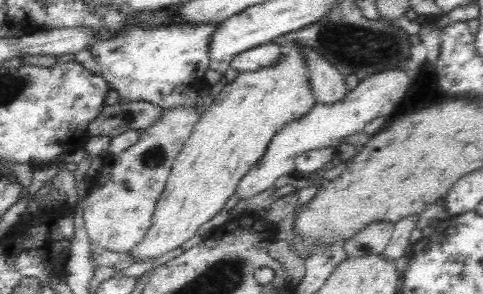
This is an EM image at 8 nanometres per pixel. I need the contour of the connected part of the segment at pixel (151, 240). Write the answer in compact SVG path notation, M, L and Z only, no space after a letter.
M298 44L291 45L290 51L284 50L284 57L276 67L268 67L254 73L238 75L234 83L226 84L220 95L213 99L212 106L200 116L192 135L177 155L168 183L152 213L150 227L143 235L142 241L130 247L130 251L123 254L134 262L152 260L170 253L173 249L185 246L194 237L196 231L210 221L216 213L224 209L226 201L238 191L238 185L245 175L256 165L264 155L270 139L274 133L286 123L301 119L315 105L316 97L311 92L307 77L305 59L301 55Z

